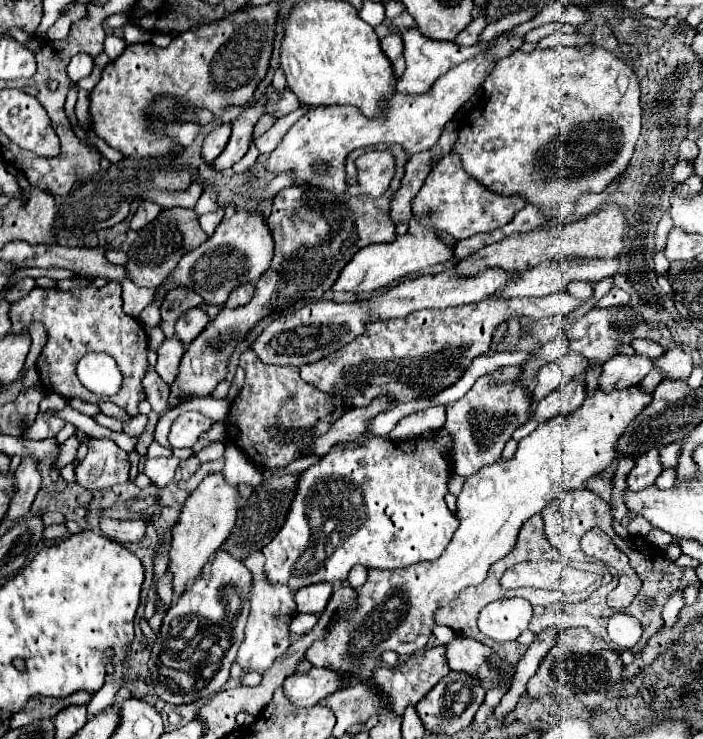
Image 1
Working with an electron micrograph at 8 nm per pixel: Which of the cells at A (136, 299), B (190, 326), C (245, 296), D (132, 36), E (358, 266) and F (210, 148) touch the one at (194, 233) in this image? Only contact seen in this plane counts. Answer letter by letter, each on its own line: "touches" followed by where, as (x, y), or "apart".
A: touches (141, 286)
B: apart
C: apart
D: apart
E: apart
F: apart

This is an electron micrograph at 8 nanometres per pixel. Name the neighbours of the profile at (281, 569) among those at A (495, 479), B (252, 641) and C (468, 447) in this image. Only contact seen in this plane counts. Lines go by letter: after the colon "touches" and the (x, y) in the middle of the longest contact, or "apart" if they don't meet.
A: touches (425, 560)
B: touches (278, 584)
C: touches (453, 446)

